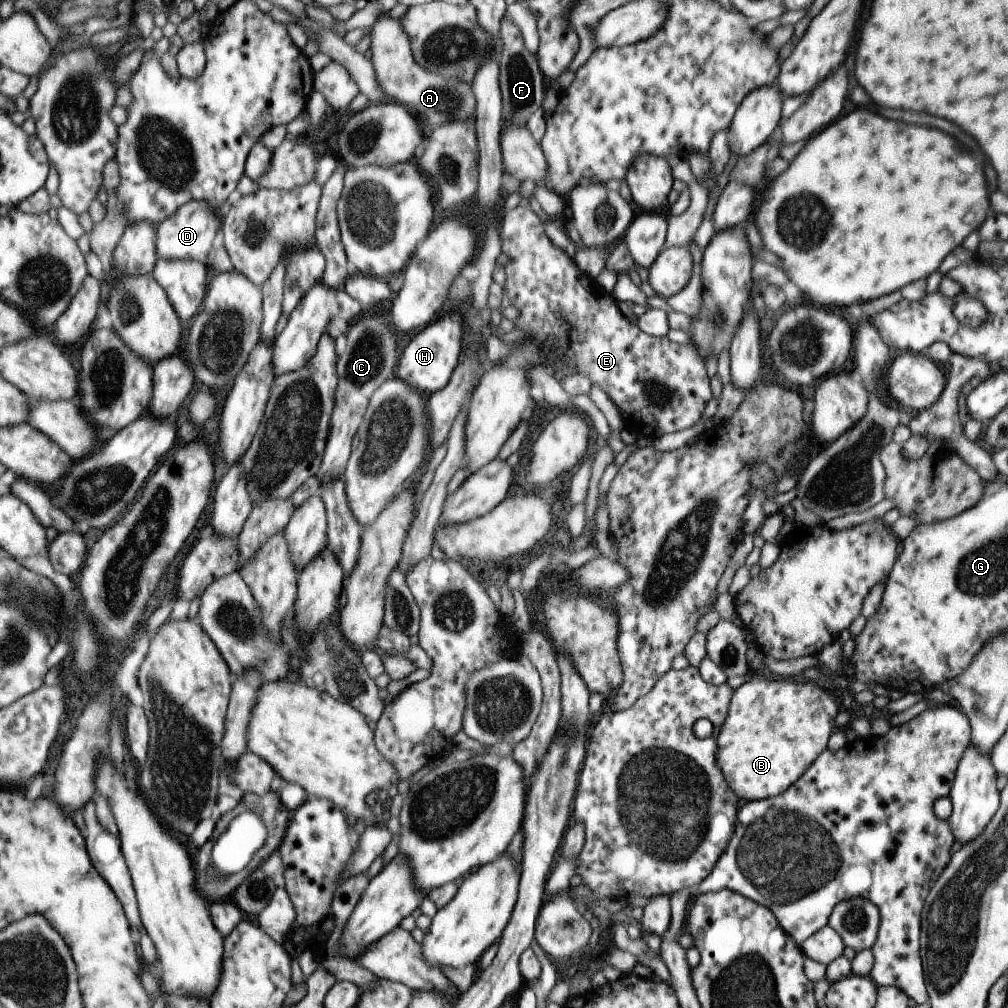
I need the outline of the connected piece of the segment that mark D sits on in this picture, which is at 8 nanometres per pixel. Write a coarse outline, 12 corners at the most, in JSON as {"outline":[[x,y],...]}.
{"outline":[[189,201],[156,226],[156,255],[206,264],[219,230],[205,201]]}

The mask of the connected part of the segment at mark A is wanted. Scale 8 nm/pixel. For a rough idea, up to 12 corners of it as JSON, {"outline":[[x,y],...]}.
{"outline":[[380,15],[368,48],[385,100],[426,131],[473,119],[469,85],[415,64],[400,20]]}

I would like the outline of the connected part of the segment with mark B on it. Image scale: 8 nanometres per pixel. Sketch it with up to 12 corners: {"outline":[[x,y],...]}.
{"outline":[[753,674],[714,736],[742,802],[781,794],[826,749],[821,683]]}

